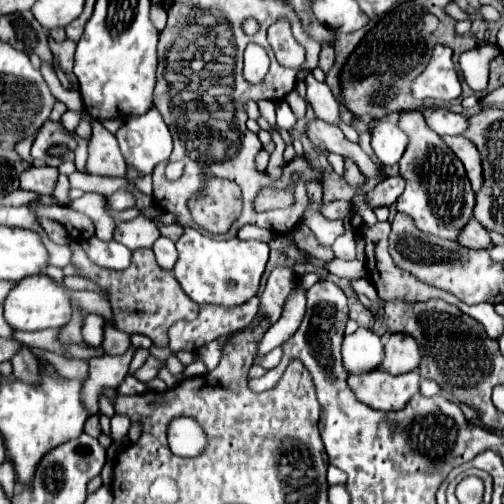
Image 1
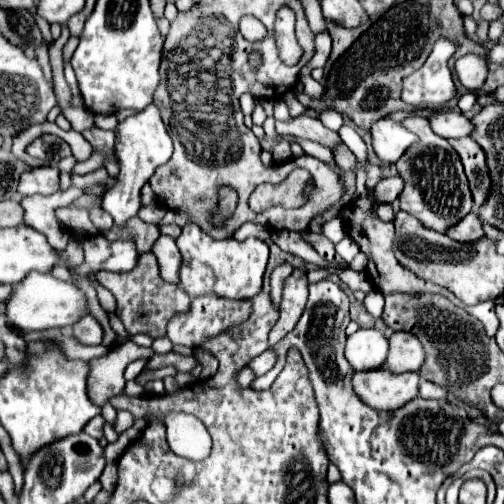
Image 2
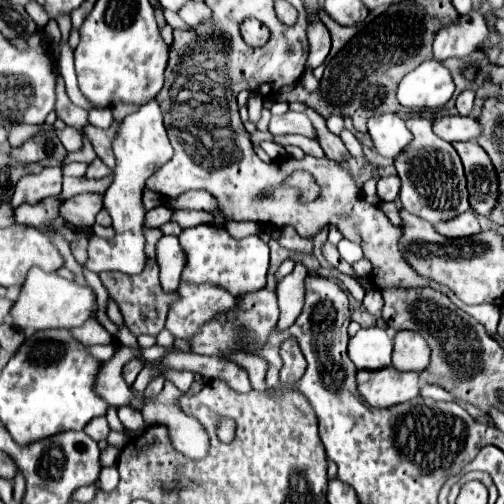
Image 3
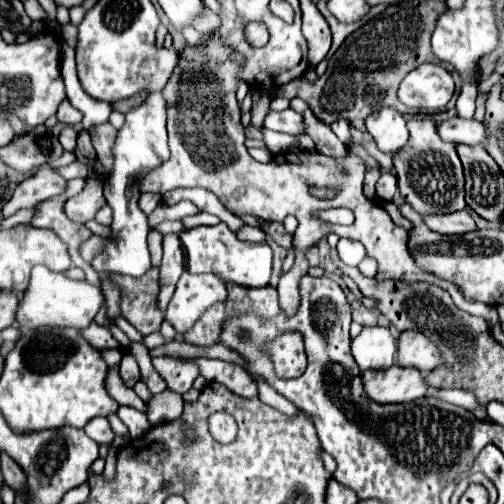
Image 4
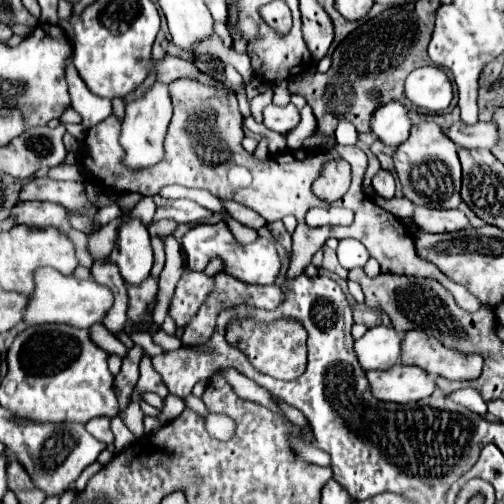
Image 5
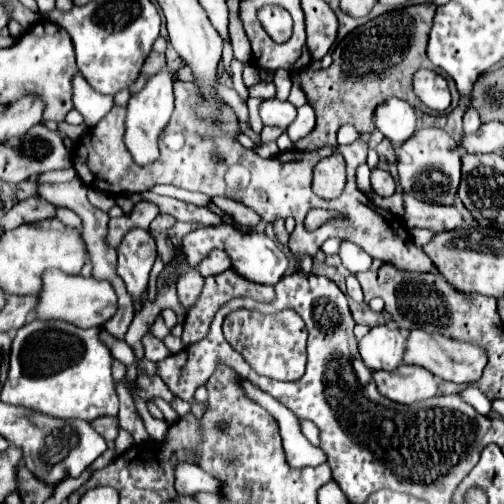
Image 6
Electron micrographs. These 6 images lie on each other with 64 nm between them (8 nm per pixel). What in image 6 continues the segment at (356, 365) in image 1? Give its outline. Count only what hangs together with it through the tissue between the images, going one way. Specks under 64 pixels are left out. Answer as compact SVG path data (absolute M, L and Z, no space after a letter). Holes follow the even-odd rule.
M374 326L360 342L358 352L362 362L370 370L394 370L402 364L409 330L398 330L394 326Z

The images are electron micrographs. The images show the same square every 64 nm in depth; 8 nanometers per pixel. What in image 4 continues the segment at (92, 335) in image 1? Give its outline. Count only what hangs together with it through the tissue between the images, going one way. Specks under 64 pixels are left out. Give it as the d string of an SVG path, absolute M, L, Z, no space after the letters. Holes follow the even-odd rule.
M92 322L80 334L84 334L88 344L92 344L92 348L96 348L96 350L102 350L102 348L120 348L120 344L112 338L110 330L106 326L98 326L96 322Z

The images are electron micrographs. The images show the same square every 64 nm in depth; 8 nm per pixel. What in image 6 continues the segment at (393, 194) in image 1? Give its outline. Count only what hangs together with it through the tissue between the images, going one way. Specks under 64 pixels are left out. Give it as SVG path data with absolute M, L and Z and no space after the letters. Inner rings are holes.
M374 168L372 170L372 190L378 196L392 196L396 190L396 184L394 184L394 178L390 176L390 172Z

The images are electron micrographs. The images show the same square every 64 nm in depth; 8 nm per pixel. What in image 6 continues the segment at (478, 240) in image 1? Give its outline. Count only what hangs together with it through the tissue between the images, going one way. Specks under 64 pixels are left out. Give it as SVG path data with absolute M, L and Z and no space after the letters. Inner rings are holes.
M406 192L402 196L404 196L404 204L406 204L404 222L410 230L426 228L432 232L446 232L446 230L456 230L464 224L462 214L454 206L426 204Z

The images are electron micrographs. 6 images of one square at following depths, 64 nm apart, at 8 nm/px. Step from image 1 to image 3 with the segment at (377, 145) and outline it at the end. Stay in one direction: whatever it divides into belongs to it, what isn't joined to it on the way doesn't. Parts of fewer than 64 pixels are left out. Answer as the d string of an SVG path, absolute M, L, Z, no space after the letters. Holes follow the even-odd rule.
M380 114L368 120L368 132L372 136L374 148L384 158L396 158L410 142L412 132L406 128L398 114Z

